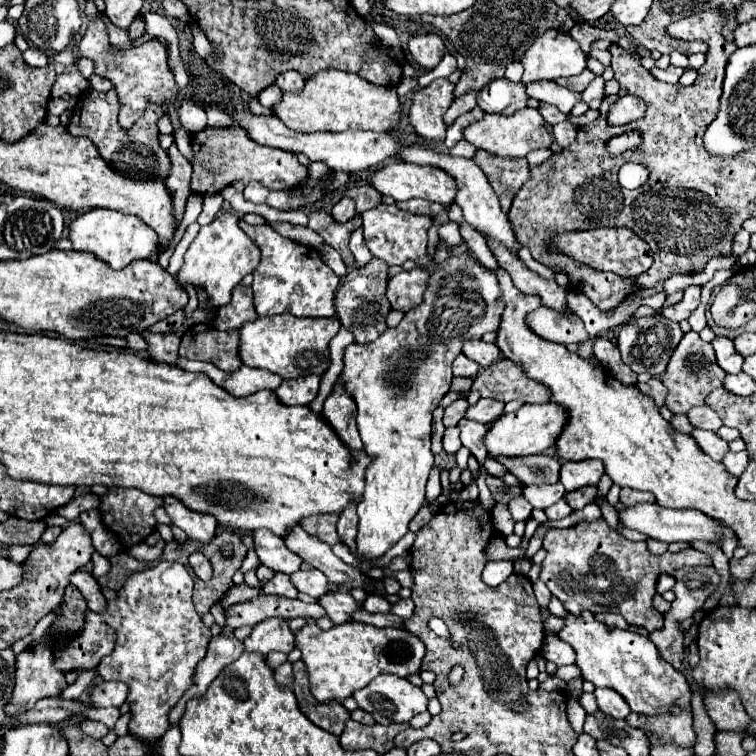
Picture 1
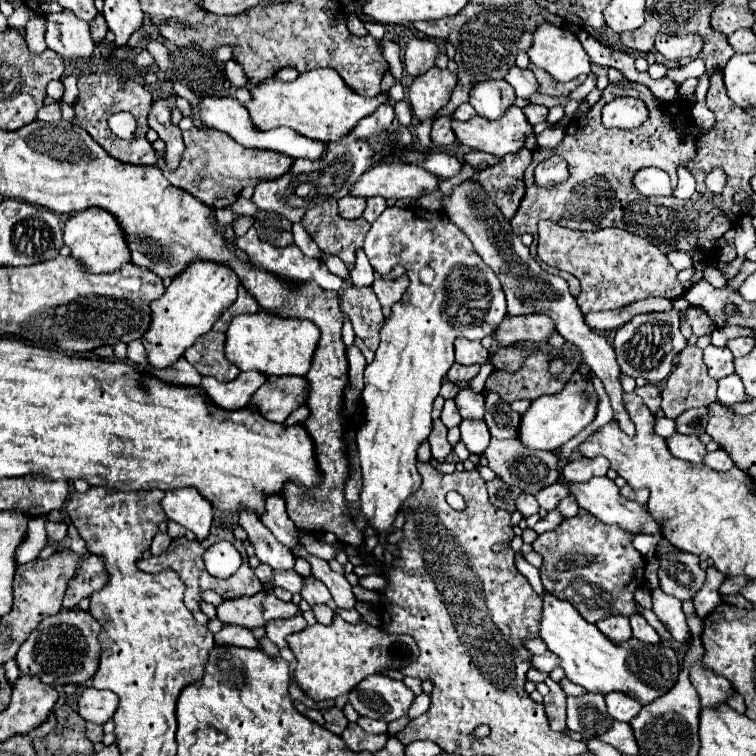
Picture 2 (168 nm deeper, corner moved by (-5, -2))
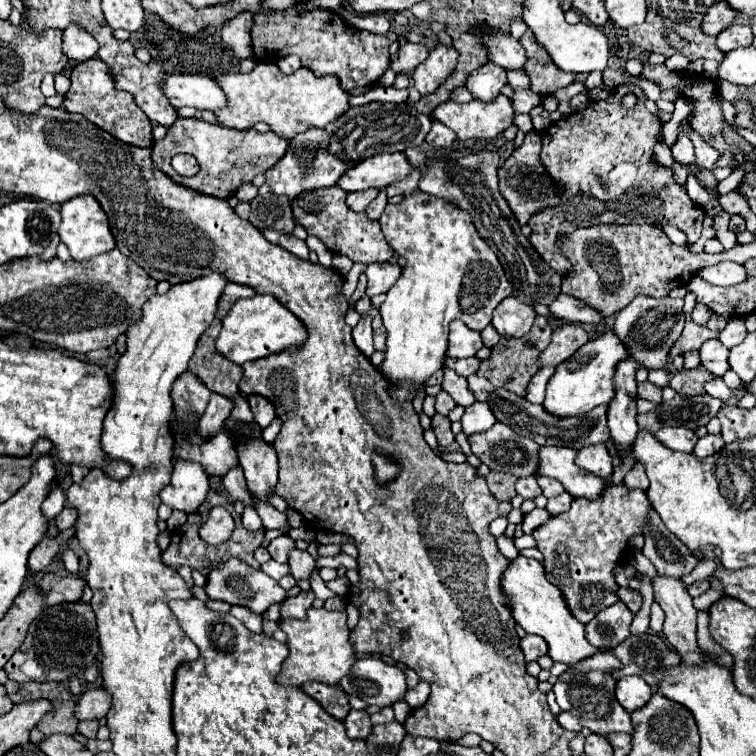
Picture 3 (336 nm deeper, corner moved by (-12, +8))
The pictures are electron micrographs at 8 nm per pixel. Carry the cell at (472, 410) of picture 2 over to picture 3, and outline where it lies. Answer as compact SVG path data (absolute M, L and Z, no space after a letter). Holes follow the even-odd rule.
M444 368L444 382L442 388L454 398L456 404L460 406L470 406L472 402L476 402L476 396L468 390L468 382L464 376L458 376L454 370Z

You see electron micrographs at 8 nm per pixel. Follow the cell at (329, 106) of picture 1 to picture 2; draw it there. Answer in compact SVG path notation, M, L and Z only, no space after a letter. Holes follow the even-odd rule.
M331 68L311 70L307 74L301 74L293 82L281 82L277 76L271 76L261 84L247 82L245 88L251 92L251 100L243 106L247 108L251 122L257 130L265 132L285 126L305 138L323 142L339 140L341 136L345 136L345 132L349 132L349 128L353 128L353 124L357 124L357 120L369 116L369 112L375 112L377 106L387 102L387 94L379 94L377 98L365 98L349 92L341 76L337 76L337 72L333 72Z

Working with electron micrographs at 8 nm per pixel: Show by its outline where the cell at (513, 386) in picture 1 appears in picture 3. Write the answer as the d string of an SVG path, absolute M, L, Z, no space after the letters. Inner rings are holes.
M562 324L554 330L552 342L544 352L540 352L540 368L542 366L558 366L568 360L580 346L588 342L588 332L580 324Z

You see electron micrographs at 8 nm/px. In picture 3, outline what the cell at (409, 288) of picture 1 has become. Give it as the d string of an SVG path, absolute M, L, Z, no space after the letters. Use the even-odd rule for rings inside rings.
M390 262L370 264L366 268L366 276L368 276L366 294L368 296L376 296L376 294L388 292L396 284L400 274L402 274L402 268L398 264L390 264Z

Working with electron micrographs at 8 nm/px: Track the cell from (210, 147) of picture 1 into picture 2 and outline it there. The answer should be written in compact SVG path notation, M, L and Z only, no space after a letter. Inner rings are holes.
M189 128L183 132L183 142L185 142L185 152L181 154L181 164L179 170L171 170L163 154L159 154L157 166L161 168L163 176L175 186L191 196L199 198L211 208L227 208L235 202L239 192L245 186L255 186L253 182L259 180L273 180L275 176L283 176L289 170L289 164L293 164L293 158L275 152L275 150L253 150L237 144L229 134L219 132L219 130L199 130L199 128Z

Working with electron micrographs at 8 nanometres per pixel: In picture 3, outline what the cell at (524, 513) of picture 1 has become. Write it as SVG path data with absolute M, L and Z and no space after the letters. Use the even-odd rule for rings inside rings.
M534 476L532 478L520 478L516 482L516 492L522 498L530 498L530 500L534 500L534 498L538 498L542 494L542 490L540 490L540 486L538 486L538 482L536 482Z

